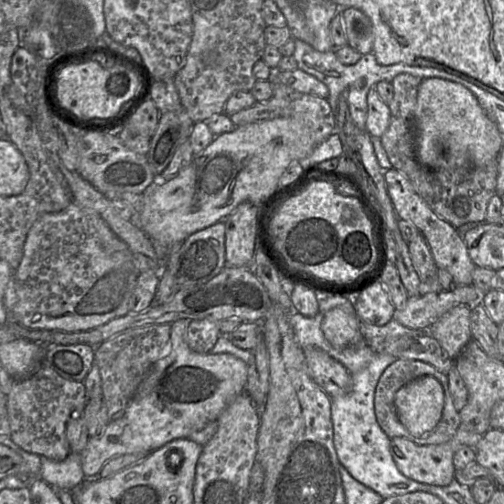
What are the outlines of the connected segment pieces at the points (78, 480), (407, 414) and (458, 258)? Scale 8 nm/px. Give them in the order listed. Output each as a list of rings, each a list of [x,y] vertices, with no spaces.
[[[70,453],[63,461],[40,457],[40,478],[55,489],[76,491],[85,480],[81,454]]]
[[[432,376],[419,377],[401,387],[394,404],[400,422],[414,436],[431,432],[441,419],[444,391]]]
[[[390,168],[386,170],[384,178],[388,195],[398,218],[413,223],[419,229],[429,246],[437,268],[450,273],[453,286],[473,285],[472,272],[475,265],[469,257],[467,247],[457,229],[430,209],[402,172]]]

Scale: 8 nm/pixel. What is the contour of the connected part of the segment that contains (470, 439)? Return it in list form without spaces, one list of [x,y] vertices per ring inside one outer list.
[[[459,426],[454,437],[446,443],[418,445],[407,438],[395,437],[390,440],[390,449],[398,470],[407,478],[424,484],[447,486],[454,479],[456,469],[453,464],[453,455],[456,450],[461,446],[475,448],[483,435],[469,431],[464,426]]]

